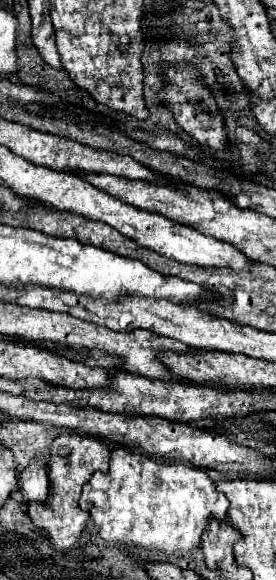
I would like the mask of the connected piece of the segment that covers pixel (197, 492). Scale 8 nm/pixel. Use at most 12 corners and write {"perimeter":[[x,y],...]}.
{"perimeter":[[111,453],[87,505],[105,541],[193,553],[229,508],[207,471]]}

